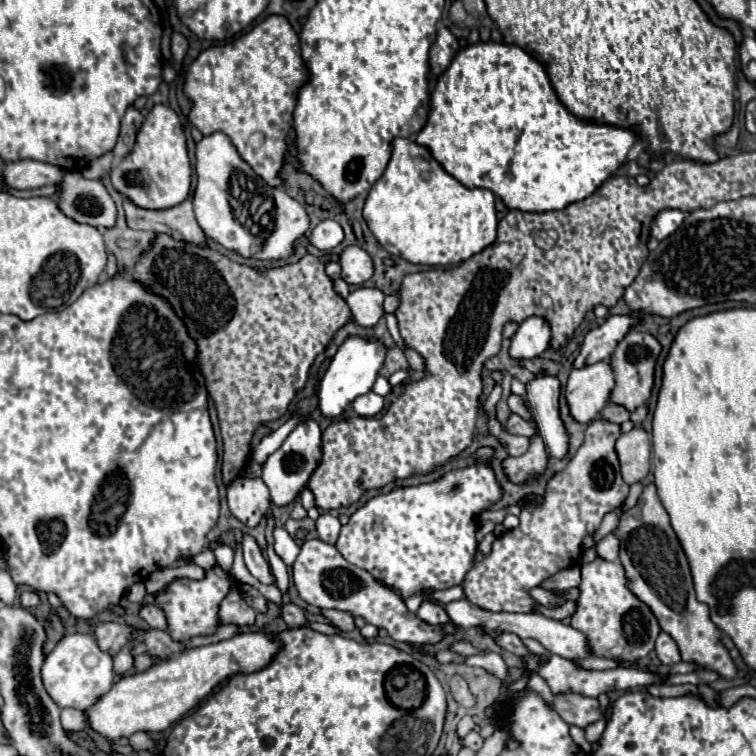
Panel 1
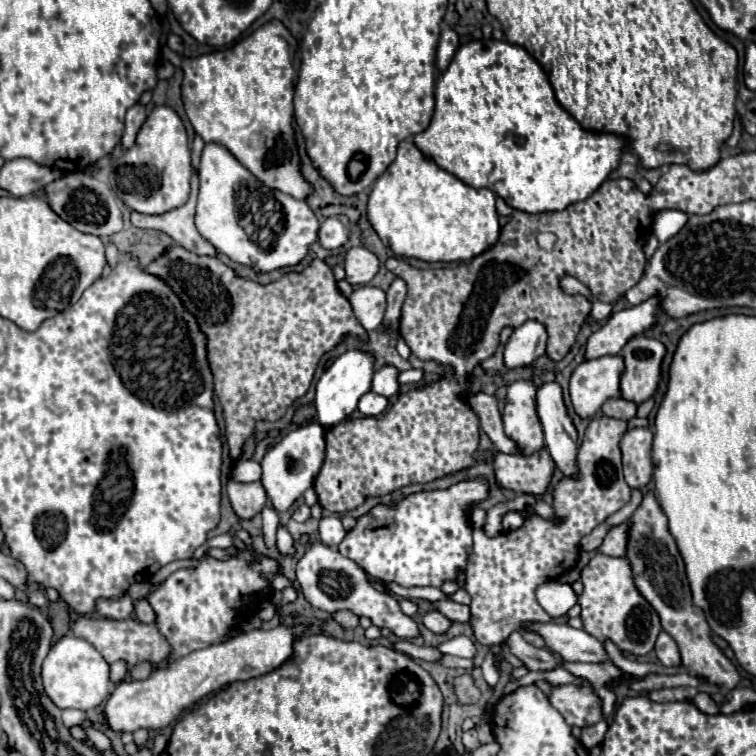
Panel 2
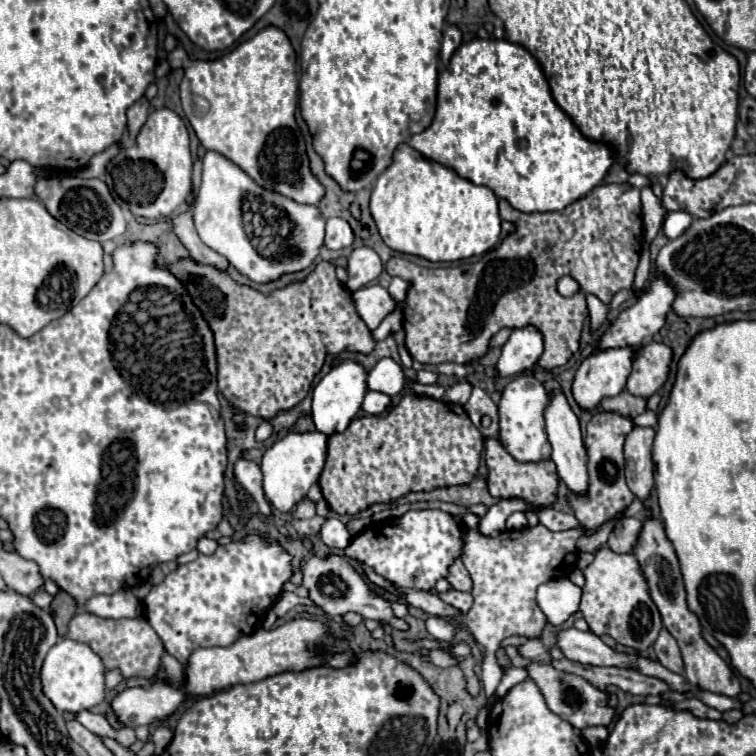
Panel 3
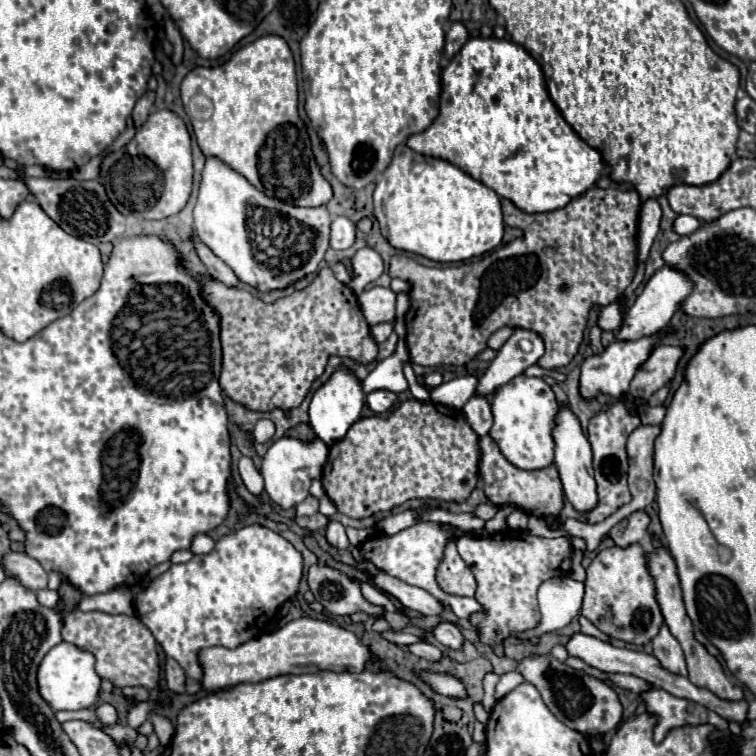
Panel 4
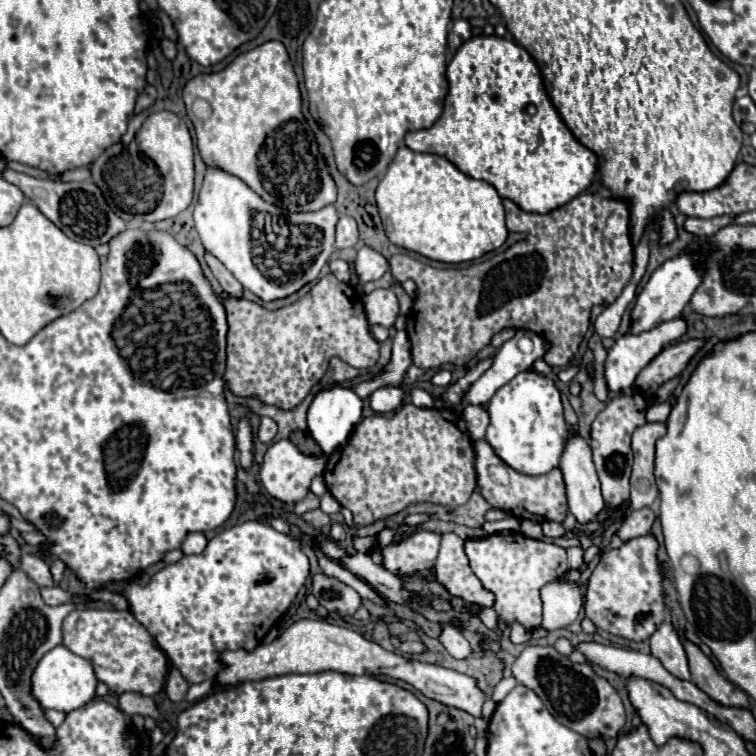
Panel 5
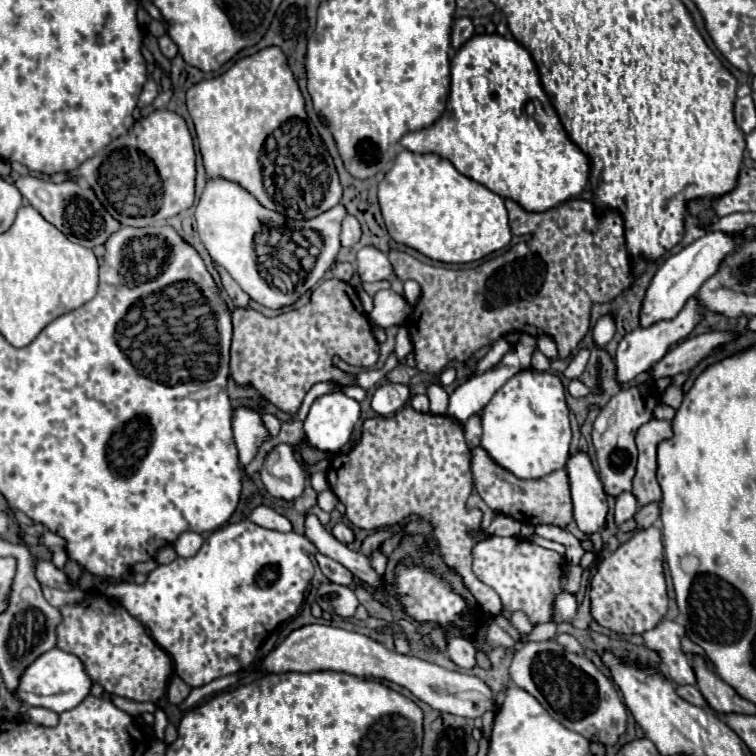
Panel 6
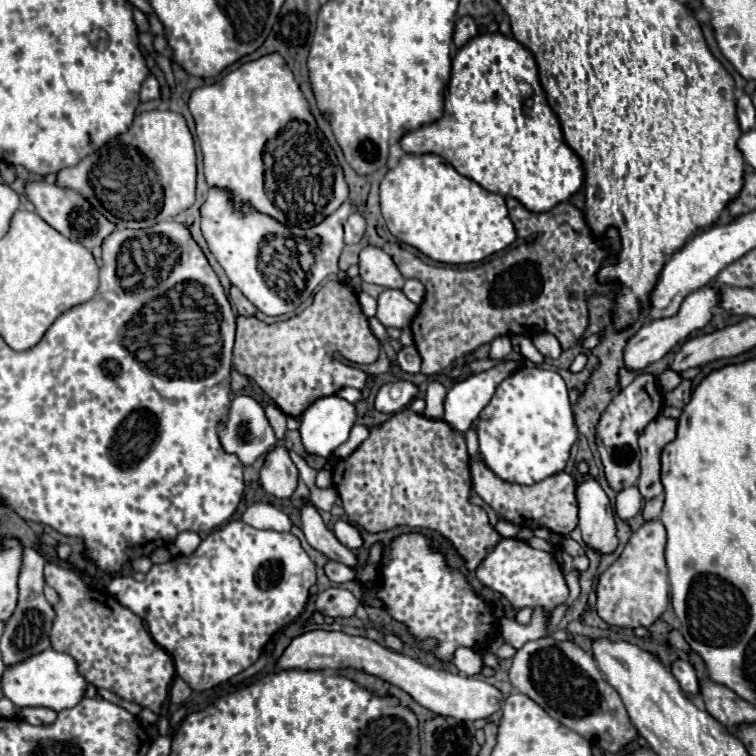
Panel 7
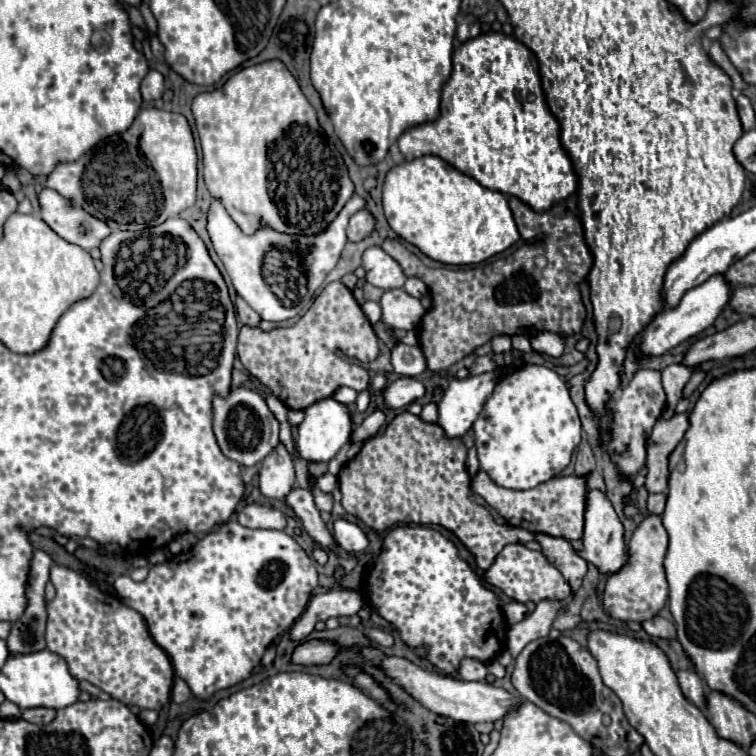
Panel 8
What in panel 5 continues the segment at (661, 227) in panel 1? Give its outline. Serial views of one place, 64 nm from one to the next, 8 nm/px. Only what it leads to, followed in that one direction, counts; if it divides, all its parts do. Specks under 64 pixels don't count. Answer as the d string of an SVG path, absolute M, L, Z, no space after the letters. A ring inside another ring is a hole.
M716 216L716 218L710 218L710 220L702 220L702 218L686 218L684 220L684 230L690 232L690 234L696 234L696 236L710 236L714 234L716 230L720 230L722 226L734 222L732 216Z

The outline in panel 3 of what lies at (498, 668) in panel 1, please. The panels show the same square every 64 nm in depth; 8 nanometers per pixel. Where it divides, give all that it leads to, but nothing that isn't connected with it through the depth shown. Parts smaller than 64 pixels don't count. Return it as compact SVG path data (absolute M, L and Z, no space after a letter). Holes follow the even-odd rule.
M422 648L420 652L422 654L428 654L432 658L432 662L436 666L440 666L440 668L448 668L448 666L456 666L458 664L448 652L442 652L442 650L426 650L426 648Z

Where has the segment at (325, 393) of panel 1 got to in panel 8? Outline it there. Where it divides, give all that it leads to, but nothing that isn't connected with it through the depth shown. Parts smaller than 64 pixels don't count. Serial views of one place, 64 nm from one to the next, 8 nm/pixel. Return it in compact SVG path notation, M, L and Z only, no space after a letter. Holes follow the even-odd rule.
M334 398L318 400L306 408L304 420L296 430L298 452L308 462L328 462L342 450L344 444L350 442L350 434L352 434L352 416L348 406L342 402L336 402Z

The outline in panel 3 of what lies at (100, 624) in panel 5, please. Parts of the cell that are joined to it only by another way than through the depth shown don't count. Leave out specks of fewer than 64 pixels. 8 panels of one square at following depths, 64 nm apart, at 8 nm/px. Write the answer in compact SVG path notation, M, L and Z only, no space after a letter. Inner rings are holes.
M78 612L68 626L68 638L88 644L104 662L106 670L120 668L124 678L130 676L144 676L152 680L158 674L160 658L164 654L164 644L158 634L152 630L148 620L144 618L130 618L130 620L102 620L94 614Z

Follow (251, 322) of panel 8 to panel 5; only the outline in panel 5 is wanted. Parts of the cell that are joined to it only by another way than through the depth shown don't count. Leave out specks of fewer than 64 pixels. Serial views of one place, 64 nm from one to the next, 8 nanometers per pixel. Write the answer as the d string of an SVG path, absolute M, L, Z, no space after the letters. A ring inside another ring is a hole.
M206 252L204 258L206 258L206 264L210 266L212 274L214 274L216 280L220 282L222 290L226 290L226 292L232 294L232 296L242 296L242 284L234 278L234 274L232 274L218 258L214 258L210 252Z

